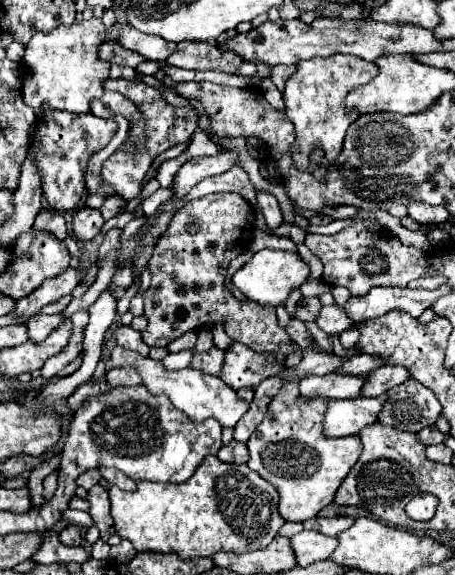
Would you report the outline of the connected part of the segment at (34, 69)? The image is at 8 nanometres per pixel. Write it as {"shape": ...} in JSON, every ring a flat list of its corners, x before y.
{"shape":[[89,19,89,21,81,21,81,23,73,23,73,25,61,25,57,29,53,29,51,33,47,33,47,37,37,37,33,35,33,39,29,41,27,49,25,49,25,57,23,57,23,87,21,87,21,95,25,99,25,103,29,103,35,111,37,107,41,107,41,103,49,103,49,107,57,107,57,109,65,109,71,113,91,113,91,101,103,95,103,87,101,83,105,81,105,77,109,77,109,69,111,65,103,59,99,59,99,47,105,43,105,27,101,23,101,19]]}

